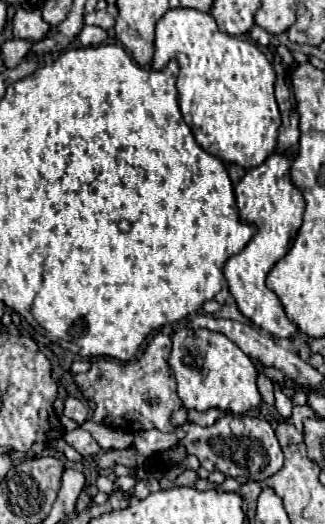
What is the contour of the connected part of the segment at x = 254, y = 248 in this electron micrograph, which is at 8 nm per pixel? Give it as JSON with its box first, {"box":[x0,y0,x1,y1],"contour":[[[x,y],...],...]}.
{"box":[223,152,305,338],"contour":[[[275,152],[261,166],[249,170],[245,178],[235,186],[235,200],[237,200],[241,222],[253,224],[257,232],[243,248],[243,252],[231,256],[223,266],[229,292],[235,298],[243,316],[247,316],[255,326],[259,326],[261,330],[269,332],[275,338],[293,338],[297,332],[297,326],[287,318],[275,292],[271,292],[265,286],[265,278],[269,270],[275,266],[277,260],[281,260],[287,254],[293,238],[297,236],[303,210],[305,210],[301,192],[291,184],[291,176],[289,176],[291,162],[293,158]]]}

